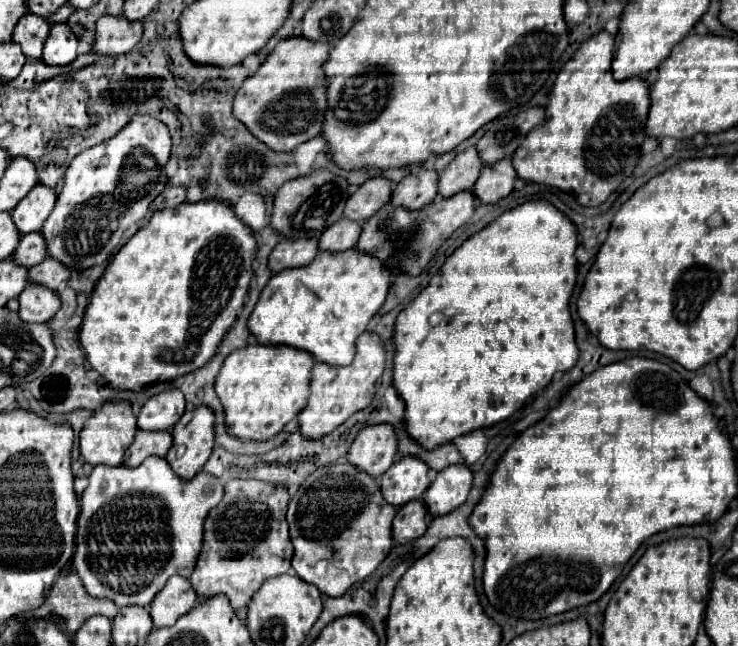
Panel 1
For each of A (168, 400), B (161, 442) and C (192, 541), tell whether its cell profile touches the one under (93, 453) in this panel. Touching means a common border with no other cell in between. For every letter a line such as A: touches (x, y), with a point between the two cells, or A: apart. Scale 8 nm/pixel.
A: touches (137, 423)
B: touches (129, 446)
C: touches (108, 465)

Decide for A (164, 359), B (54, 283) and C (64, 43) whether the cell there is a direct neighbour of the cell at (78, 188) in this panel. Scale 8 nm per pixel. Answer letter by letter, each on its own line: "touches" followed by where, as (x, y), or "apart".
A: touches (115, 253)
B: touches (61, 262)
C: apart

